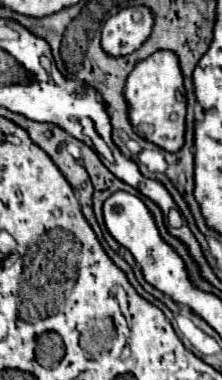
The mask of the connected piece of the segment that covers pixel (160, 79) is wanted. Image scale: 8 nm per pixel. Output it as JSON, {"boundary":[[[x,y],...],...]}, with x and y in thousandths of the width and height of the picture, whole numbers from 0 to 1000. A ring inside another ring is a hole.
{"boundary":[[[703,134],[667,155],[631,161],[568,208],[559,261],[577,271],[577,313],[640,366],[757,403],[793,403],[829,382],[838,255],[802,150],[775,134]]]}

